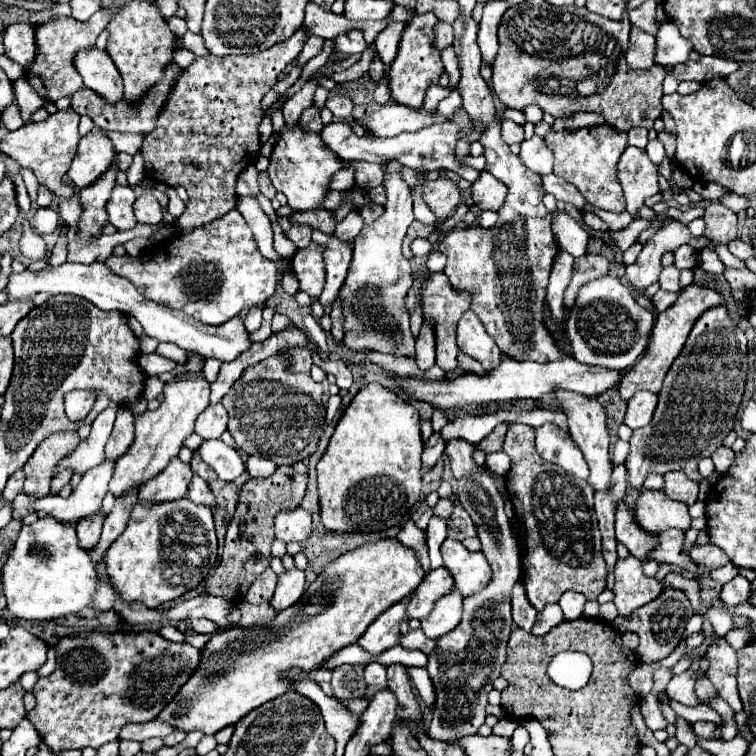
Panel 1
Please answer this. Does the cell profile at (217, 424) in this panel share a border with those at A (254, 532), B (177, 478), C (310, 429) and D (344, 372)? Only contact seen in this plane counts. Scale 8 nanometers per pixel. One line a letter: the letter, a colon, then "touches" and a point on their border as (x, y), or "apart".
A: apart
B: apart
C: touches (226, 412)
D: apart

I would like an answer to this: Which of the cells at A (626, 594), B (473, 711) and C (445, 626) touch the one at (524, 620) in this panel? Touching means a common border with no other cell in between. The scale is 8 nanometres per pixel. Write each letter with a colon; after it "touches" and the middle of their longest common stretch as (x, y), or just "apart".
A: apart
B: touches (511, 604)
C: apart

